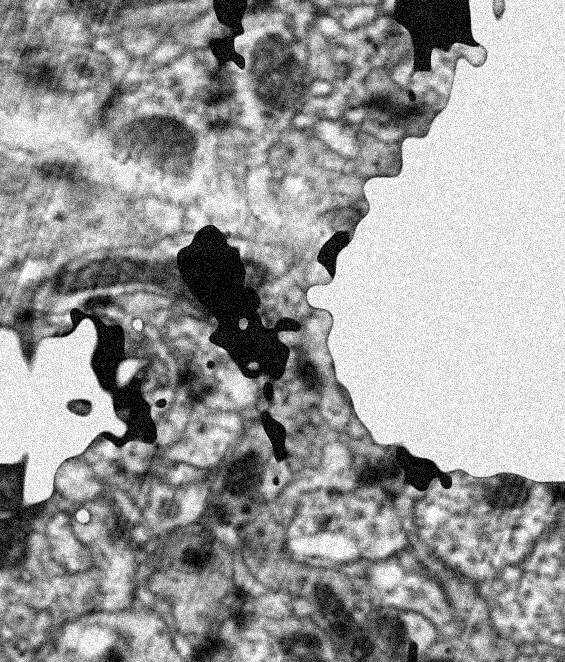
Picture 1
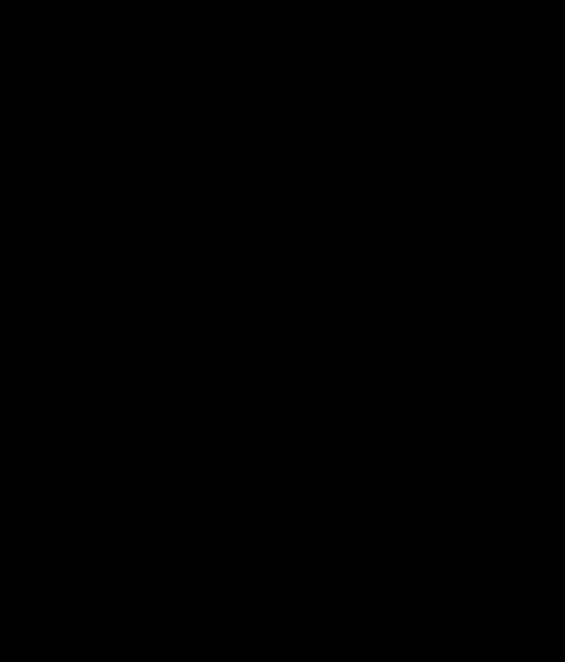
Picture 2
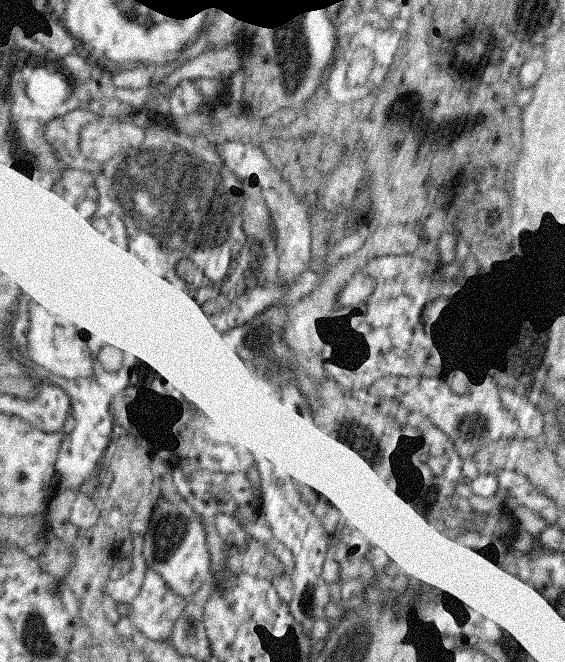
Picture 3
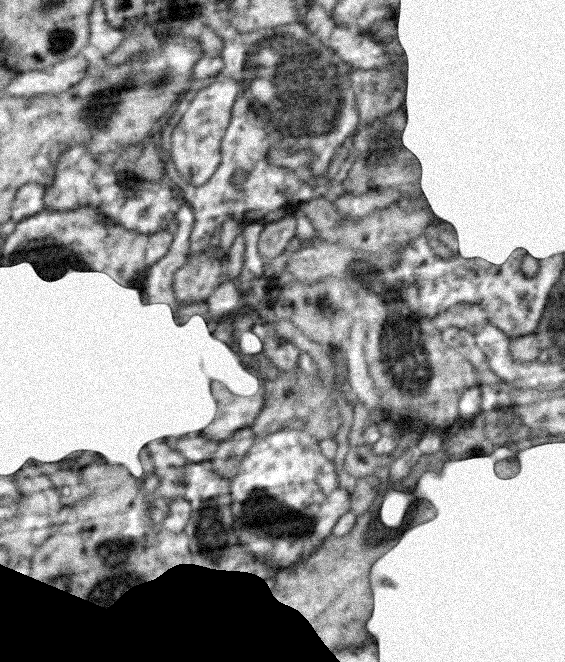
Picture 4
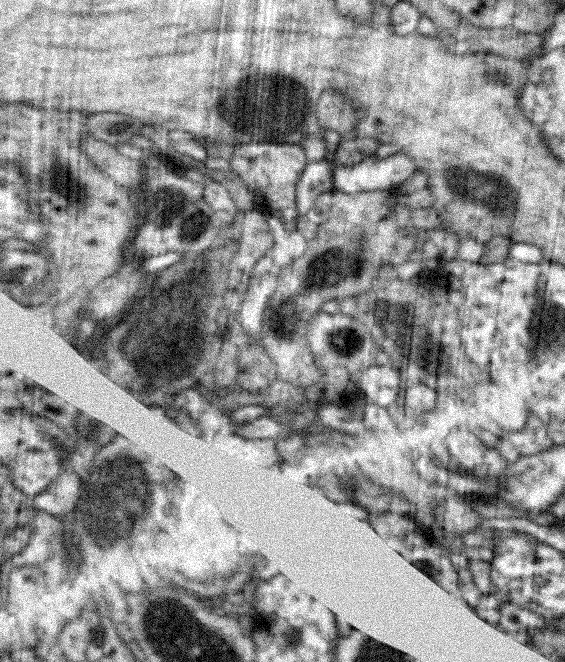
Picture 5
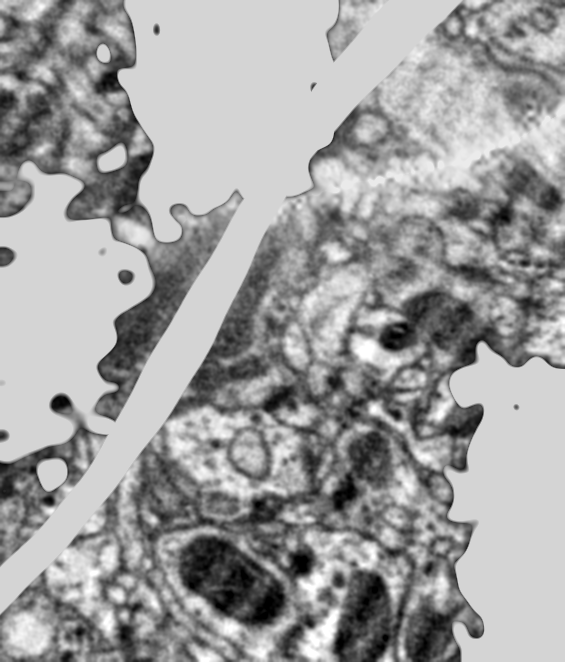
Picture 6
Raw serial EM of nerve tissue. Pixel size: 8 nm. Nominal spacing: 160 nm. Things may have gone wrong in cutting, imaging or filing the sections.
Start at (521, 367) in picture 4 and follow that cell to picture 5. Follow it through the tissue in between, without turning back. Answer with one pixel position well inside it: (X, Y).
(318, 178)

